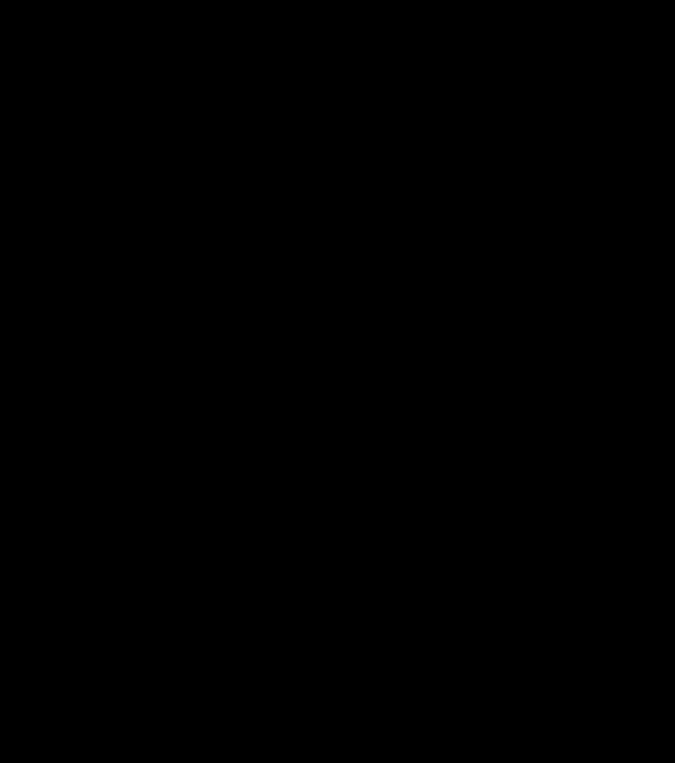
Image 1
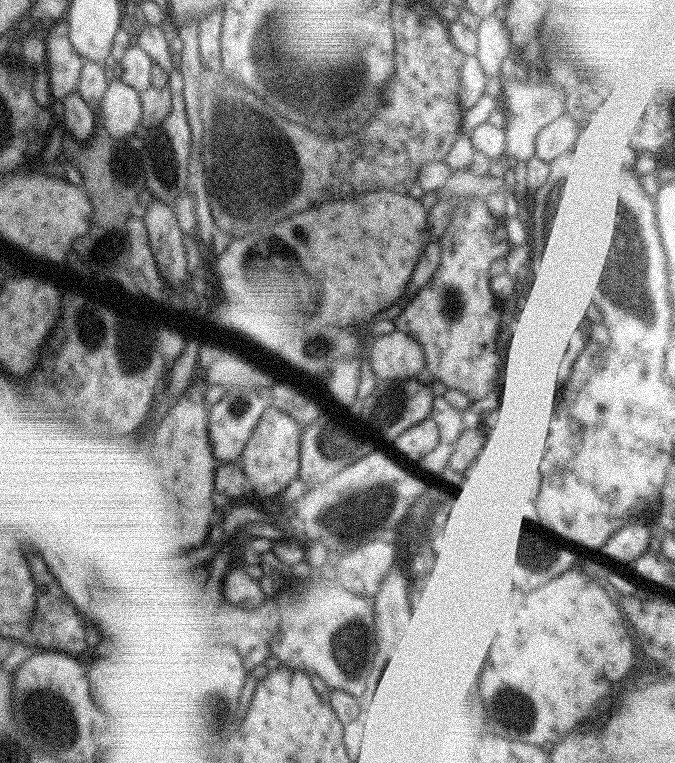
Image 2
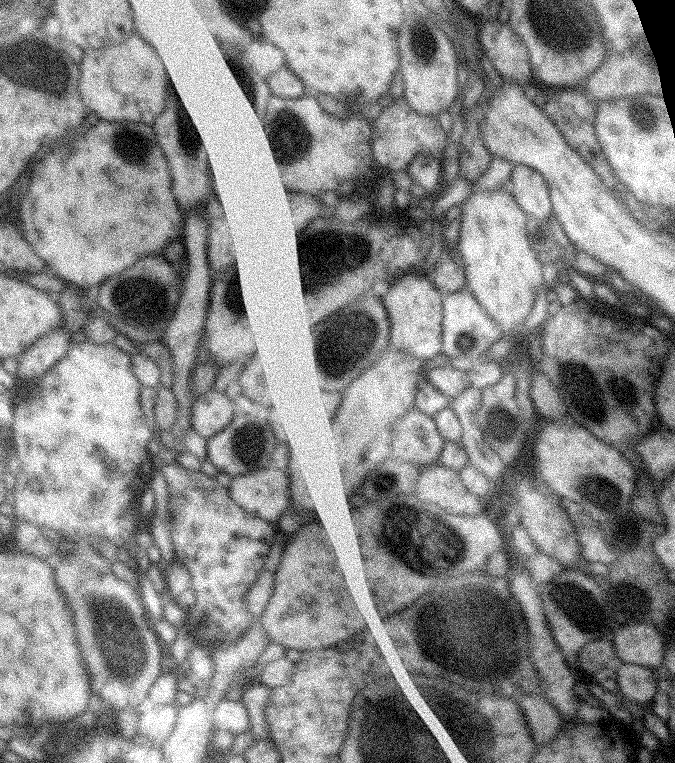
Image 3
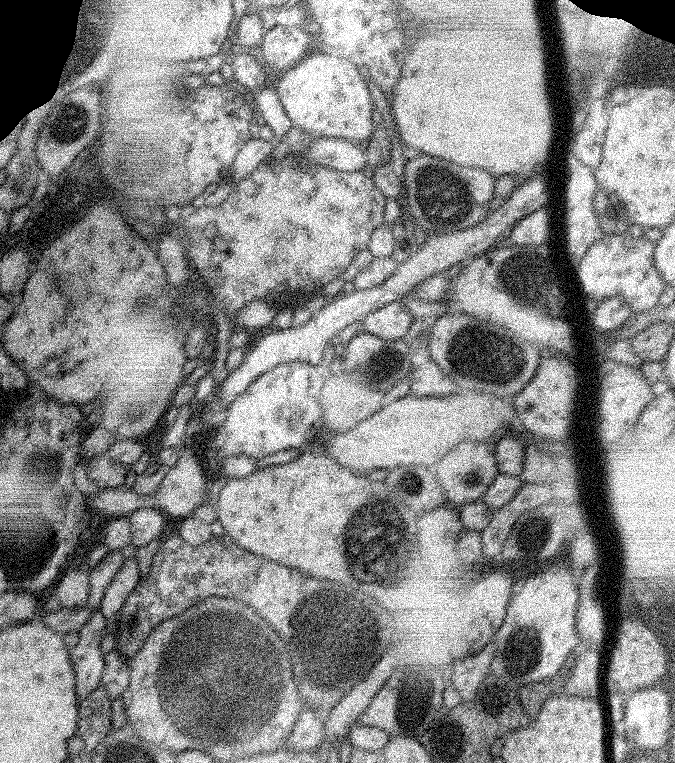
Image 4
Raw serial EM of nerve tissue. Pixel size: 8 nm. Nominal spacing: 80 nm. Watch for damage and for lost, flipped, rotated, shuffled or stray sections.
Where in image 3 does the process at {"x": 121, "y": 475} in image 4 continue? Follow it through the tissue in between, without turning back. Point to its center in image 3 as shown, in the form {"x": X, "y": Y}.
{"x": 157, "y": 722}

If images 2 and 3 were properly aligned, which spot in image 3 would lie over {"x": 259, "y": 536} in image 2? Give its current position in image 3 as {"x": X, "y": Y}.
{"x": 417, "y": 228}

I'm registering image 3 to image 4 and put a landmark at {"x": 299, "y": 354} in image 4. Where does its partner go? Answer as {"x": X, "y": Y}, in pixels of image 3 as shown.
{"x": 189, "y": 499}

